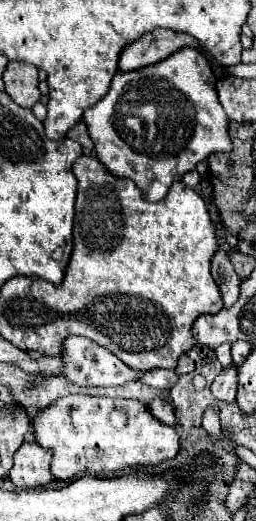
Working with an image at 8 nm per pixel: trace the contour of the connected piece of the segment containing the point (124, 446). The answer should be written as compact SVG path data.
M64 396L58 402L50 404L44 412L34 418L34 436L36 442L52 450L52 464L50 470L56 480L72 482L76 476L92 474L102 476L106 472L118 472L132 466L156 466L164 460L170 460L180 450L180 436L176 428L166 426L146 410L144 402L138 400L112 400L112 398L96 398L96 396Z

